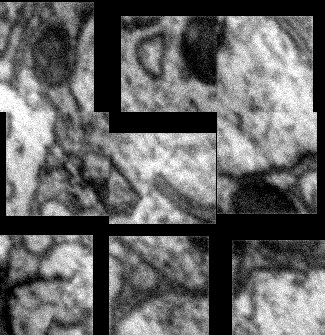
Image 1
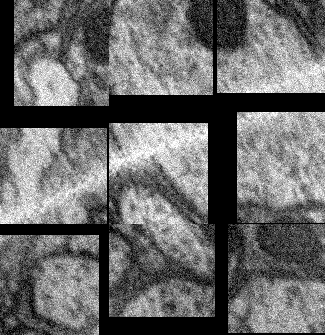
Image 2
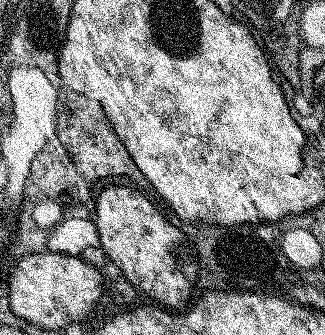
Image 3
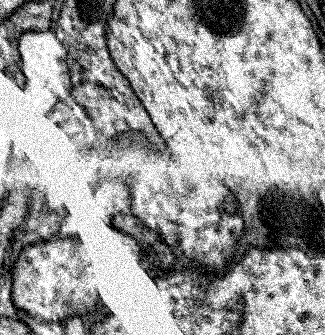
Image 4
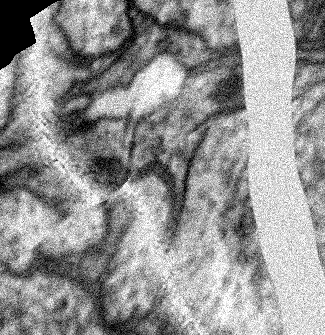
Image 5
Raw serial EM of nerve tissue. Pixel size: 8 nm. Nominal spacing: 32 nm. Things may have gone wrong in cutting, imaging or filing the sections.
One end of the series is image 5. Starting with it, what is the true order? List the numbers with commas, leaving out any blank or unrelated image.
5, 4, 3, 2, 1

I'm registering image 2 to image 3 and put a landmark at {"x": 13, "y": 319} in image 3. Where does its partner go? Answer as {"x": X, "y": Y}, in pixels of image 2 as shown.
{"x": 37, "y": 323}

